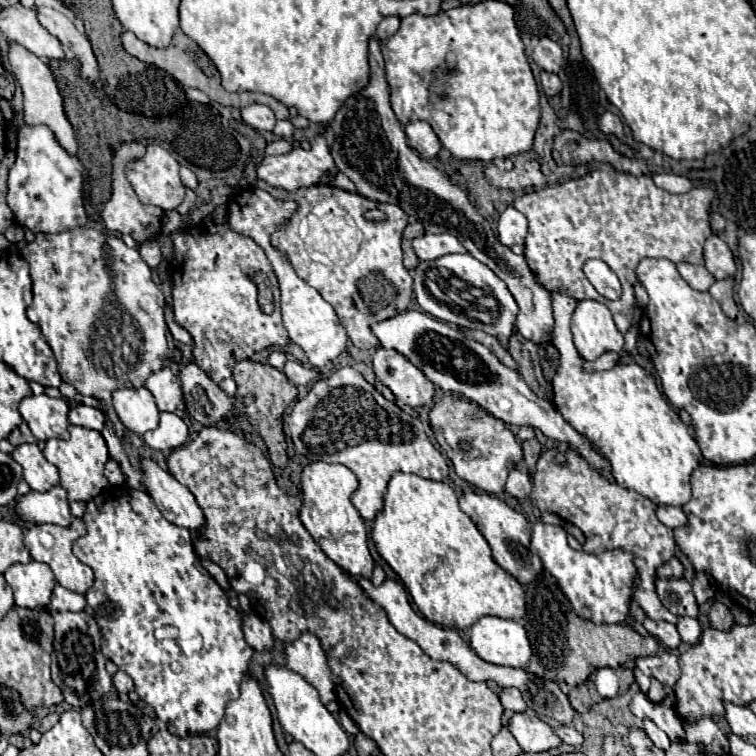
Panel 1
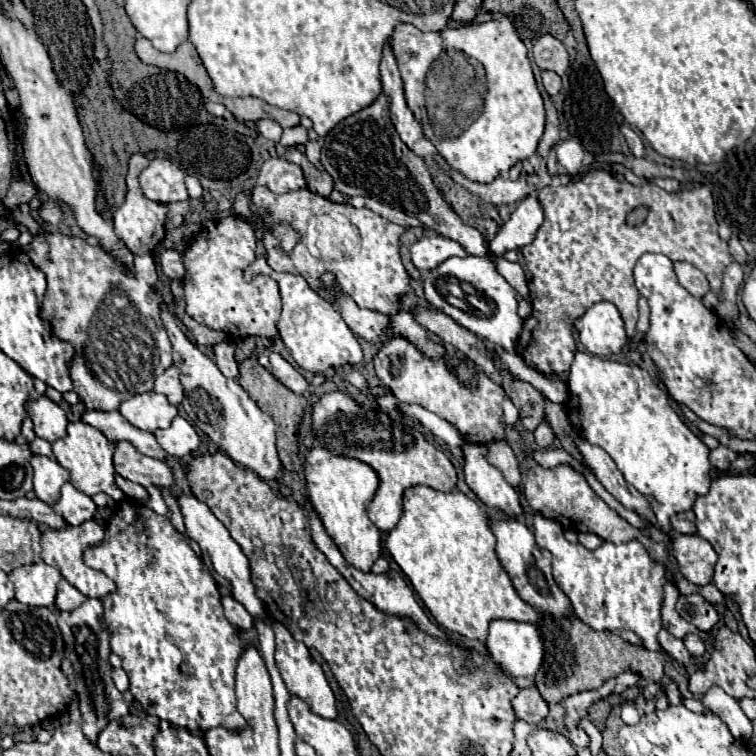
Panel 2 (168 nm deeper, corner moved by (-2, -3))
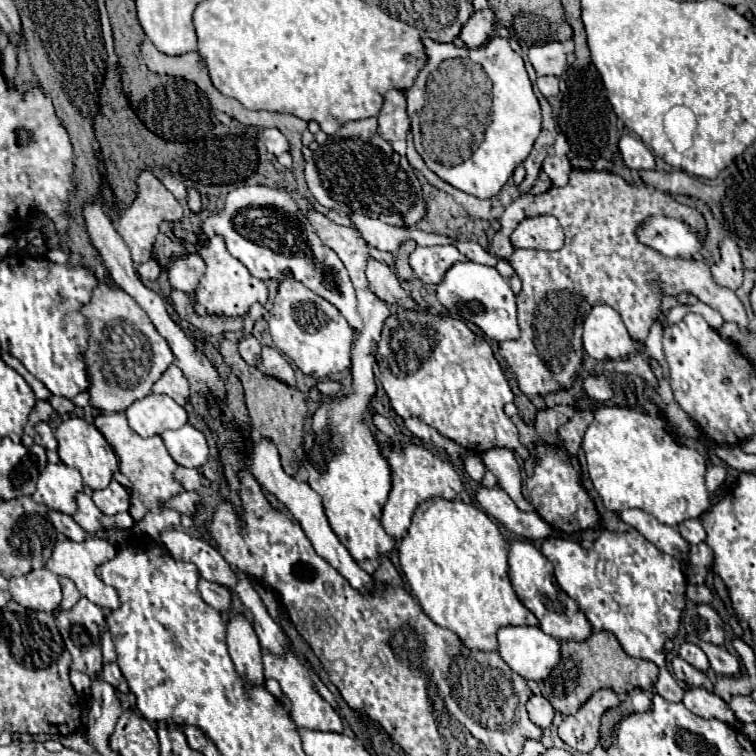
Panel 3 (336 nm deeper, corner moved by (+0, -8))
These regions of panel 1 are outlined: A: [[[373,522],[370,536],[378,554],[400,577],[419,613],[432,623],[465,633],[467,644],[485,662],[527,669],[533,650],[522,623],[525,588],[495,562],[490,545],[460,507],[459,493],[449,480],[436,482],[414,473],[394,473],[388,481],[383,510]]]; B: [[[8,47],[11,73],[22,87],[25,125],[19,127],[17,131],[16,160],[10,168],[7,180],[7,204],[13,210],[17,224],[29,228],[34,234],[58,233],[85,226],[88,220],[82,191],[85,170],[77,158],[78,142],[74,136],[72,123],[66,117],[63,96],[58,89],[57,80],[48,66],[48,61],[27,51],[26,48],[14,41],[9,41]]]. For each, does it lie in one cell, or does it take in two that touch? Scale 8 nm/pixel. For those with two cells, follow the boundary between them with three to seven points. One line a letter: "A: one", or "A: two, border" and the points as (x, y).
A: two, border (521, 622), (496, 615), (483, 615), (465, 633)
B: two, border (25, 125), (43, 124), (53, 134), (55, 139), (76, 157)

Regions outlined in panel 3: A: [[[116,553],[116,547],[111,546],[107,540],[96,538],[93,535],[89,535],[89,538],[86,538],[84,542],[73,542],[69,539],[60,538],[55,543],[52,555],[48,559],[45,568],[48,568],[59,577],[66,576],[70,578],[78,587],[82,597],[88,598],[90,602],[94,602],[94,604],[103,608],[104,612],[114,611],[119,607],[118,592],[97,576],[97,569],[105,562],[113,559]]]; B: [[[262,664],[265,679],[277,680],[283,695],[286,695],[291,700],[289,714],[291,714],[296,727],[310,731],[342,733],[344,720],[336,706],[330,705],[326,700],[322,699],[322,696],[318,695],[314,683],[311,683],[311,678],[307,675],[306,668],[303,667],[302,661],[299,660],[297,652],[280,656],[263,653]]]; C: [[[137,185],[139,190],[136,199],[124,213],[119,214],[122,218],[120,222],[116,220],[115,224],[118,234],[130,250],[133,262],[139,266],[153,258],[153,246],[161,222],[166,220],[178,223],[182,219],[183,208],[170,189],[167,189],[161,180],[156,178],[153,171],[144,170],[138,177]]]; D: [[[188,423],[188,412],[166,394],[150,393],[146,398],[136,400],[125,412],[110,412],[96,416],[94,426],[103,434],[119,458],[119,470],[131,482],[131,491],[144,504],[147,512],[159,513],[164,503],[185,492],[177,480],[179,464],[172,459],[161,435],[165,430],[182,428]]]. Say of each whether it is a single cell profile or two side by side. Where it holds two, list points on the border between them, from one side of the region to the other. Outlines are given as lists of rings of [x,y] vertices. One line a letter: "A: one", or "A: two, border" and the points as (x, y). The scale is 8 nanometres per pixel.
A: one
B: one
C: one
D: two, border (125, 412), (124, 415), (127, 423), (138, 434), (143, 437), (160, 435)

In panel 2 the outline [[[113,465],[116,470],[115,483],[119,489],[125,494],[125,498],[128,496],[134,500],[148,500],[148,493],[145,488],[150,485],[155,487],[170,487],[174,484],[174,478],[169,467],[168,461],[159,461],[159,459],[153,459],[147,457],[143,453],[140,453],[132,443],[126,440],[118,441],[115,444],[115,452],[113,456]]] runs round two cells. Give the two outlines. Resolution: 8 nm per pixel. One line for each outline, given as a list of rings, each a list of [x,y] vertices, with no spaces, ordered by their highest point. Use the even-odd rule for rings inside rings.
[[[126,440],[115,444],[113,465],[116,474],[145,488],[150,485],[168,488],[174,484],[168,461],[147,457]]]
[[[115,474],[115,483],[119,489],[123,491],[125,494],[125,498],[128,496],[133,498],[134,500],[148,500],[148,493],[145,491],[144,486],[140,486],[139,484],[134,484],[134,482],[124,479],[124,477]]]

